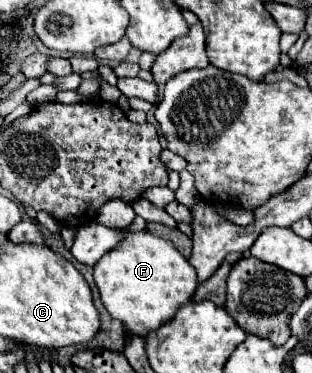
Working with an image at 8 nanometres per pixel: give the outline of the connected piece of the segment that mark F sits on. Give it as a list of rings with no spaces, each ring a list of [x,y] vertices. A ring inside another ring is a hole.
[[[147,230],[129,232],[93,266],[93,278],[107,312],[137,336],[145,336],[169,322],[175,312],[193,298],[199,284],[195,268],[177,248]]]

